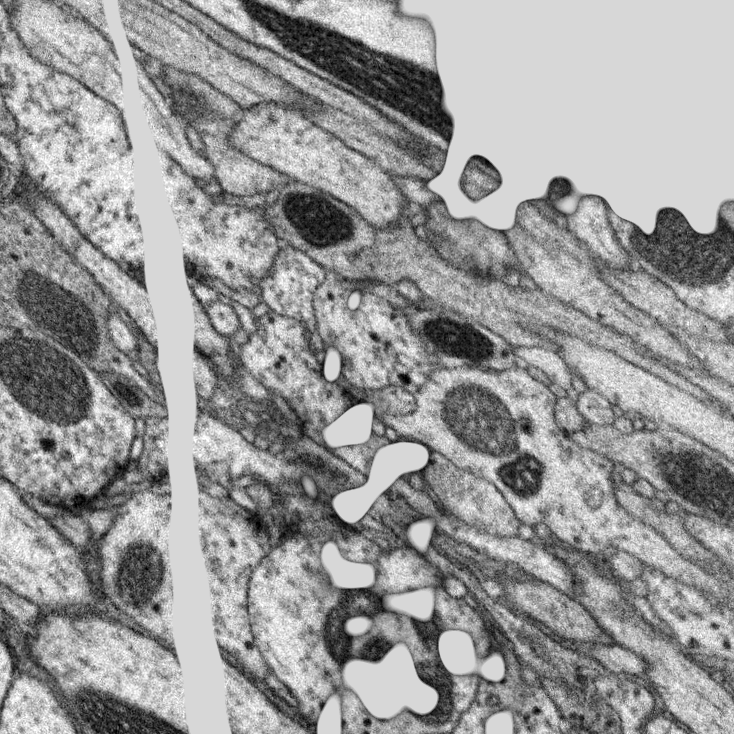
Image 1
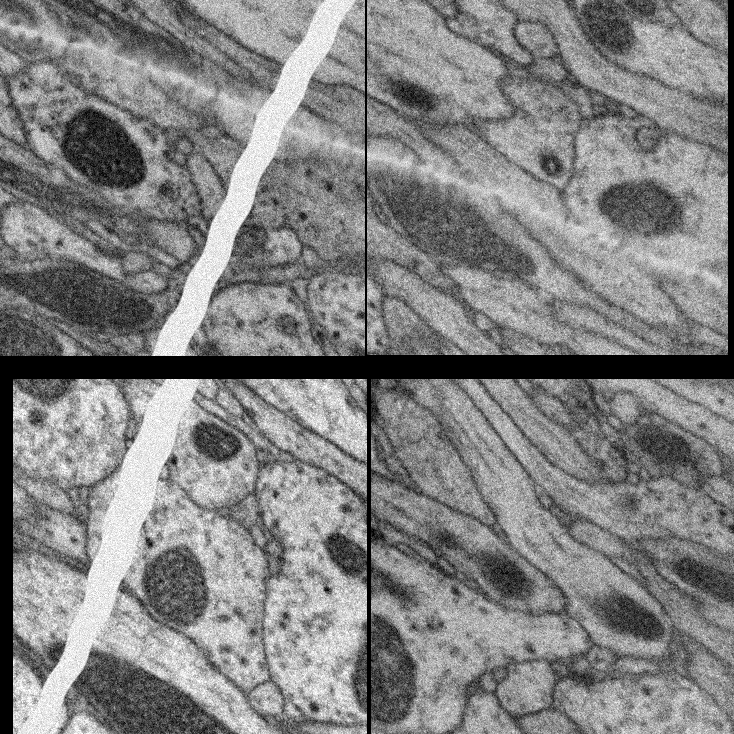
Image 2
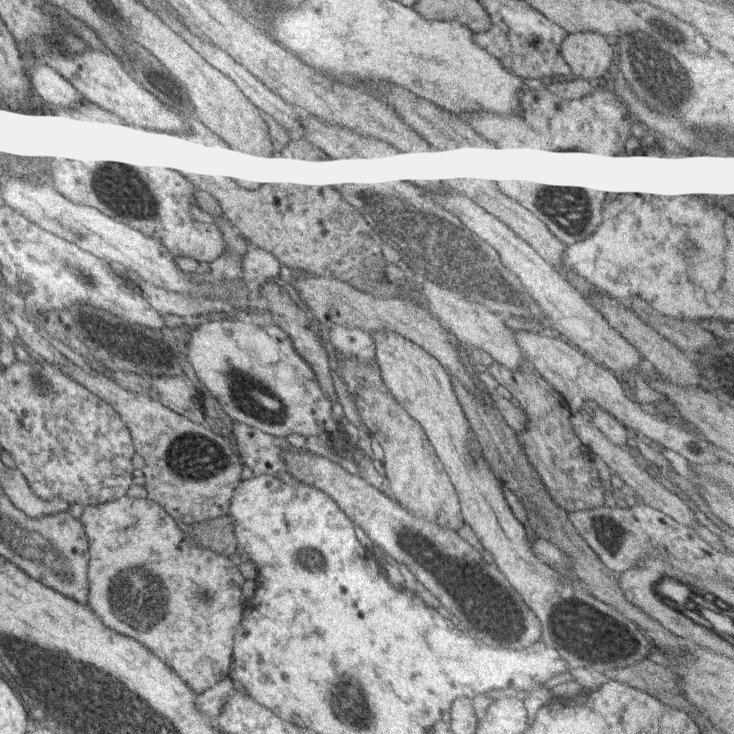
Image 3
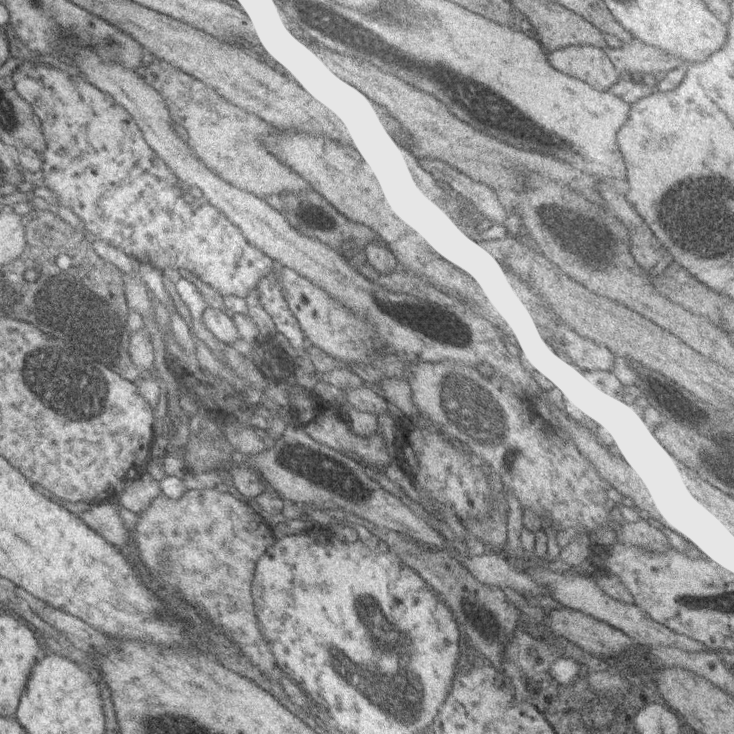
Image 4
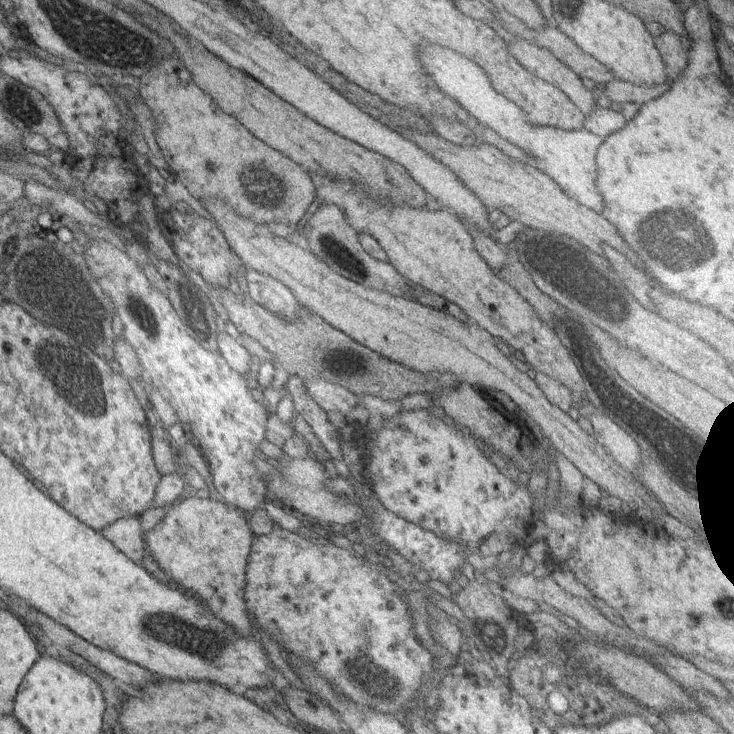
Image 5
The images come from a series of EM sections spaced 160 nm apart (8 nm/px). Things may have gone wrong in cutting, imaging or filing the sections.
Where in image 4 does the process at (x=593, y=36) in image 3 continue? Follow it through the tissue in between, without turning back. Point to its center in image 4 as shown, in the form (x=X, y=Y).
(x=592, y=65)

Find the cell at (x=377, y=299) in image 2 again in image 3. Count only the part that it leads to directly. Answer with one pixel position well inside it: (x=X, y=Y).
(x=359, y=342)

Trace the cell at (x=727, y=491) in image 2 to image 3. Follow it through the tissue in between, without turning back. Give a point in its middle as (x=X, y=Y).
(x=638, y=481)

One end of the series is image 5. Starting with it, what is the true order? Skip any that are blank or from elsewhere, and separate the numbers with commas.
5, 4, 1, 2, 3

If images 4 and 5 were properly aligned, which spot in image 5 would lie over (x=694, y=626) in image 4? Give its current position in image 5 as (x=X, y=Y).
(x=685, y=645)

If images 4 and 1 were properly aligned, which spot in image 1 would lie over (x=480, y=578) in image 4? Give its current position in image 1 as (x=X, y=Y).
(x=493, y=574)

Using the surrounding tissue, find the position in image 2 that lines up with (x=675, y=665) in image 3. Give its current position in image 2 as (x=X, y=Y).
(x=689, y=644)

